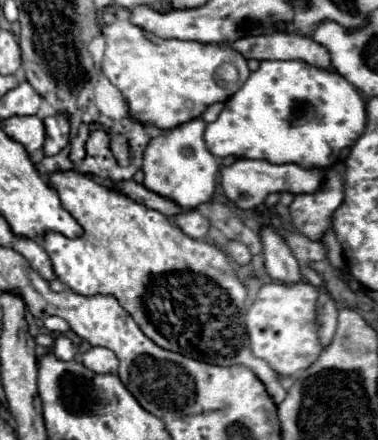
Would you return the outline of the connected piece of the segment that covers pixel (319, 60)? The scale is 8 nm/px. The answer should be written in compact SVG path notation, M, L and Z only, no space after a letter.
M279 31L261 37L243 37L237 39L233 47L245 55L245 59L301 59L305 63L313 63L313 67L329 67L329 71L335 71L327 47L321 47L321 43L299 33Z

